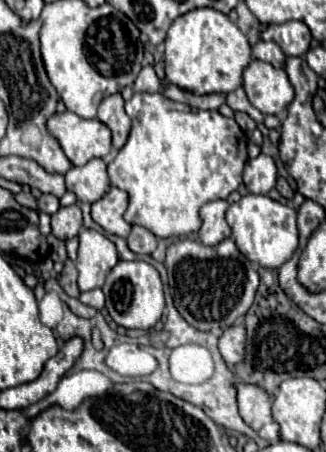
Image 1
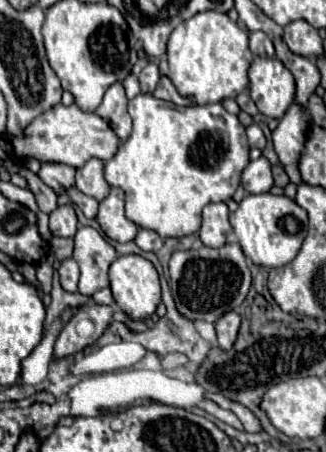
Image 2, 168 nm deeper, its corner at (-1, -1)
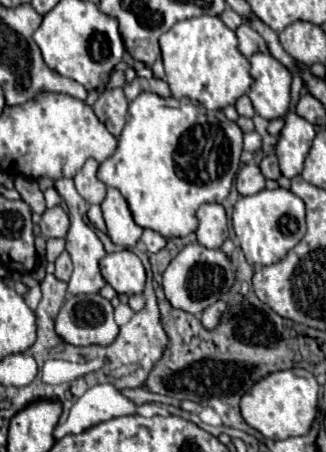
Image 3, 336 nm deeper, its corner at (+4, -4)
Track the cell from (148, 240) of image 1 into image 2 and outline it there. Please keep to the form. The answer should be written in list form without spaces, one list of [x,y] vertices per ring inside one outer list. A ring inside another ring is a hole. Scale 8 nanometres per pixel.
[[[139,229],[137,237],[135,237],[135,243],[143,251],[159,251],[161,245],[163,245],[163,239],[155,231],[151,231],[151,229]]]

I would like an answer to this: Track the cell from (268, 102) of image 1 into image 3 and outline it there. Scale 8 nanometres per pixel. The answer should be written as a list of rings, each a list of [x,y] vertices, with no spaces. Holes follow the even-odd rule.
[[[256,52],[250,58],[254,76],[254,84],[248,92],[256,112],[266,118],[282,118],[286,116],[290,108],[290,84],[292,84],[292,72],[284,68],[276,58],[272,58],[270,52]]]

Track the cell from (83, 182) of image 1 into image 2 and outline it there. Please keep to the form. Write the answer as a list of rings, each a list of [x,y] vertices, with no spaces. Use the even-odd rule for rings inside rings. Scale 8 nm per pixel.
[[[89,159],[81,169],[77,169],[75,187],[97,201],[103,201],[109,195],[109,183],[105,181],[103,175],[103,161]]]

